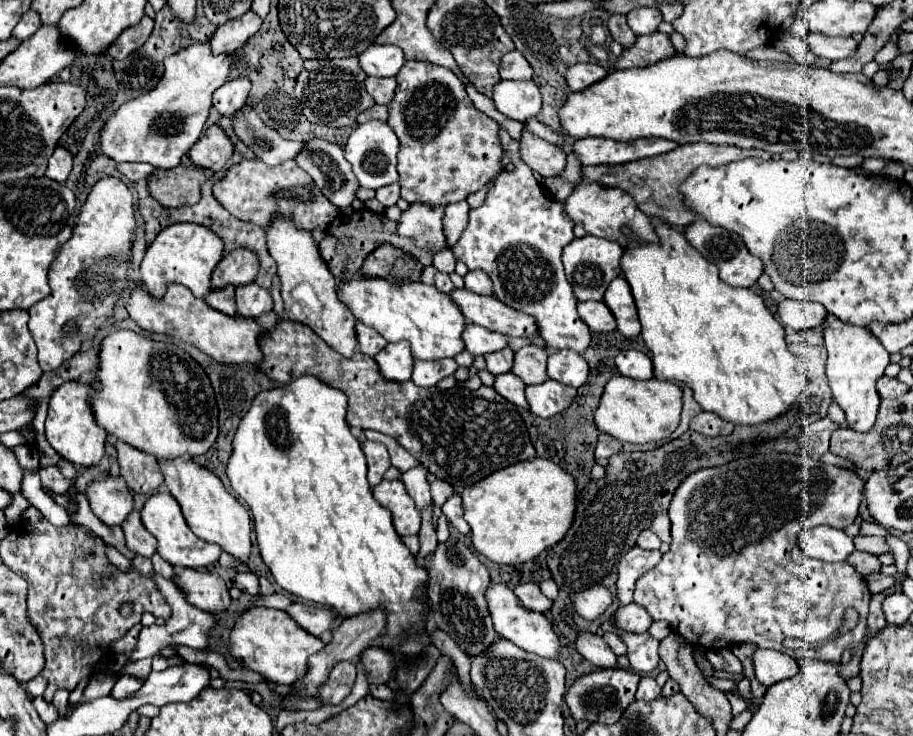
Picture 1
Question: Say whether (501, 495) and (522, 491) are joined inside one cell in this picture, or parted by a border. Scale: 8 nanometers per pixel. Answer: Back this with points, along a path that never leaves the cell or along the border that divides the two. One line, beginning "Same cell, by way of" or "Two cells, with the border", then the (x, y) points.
Same cell, by way of (515, 482)

